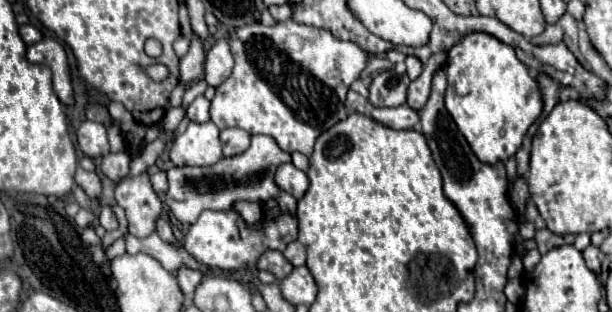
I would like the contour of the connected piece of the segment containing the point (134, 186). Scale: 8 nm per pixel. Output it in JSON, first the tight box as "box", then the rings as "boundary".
{"box":[116,173,162,237],"boundary":[[[148,173],[122,179],[116,185],[116,201],[126,211],[132,235],[146,237],[156,229],[154,221],[162,211],[162,201],[154,193]]]}

